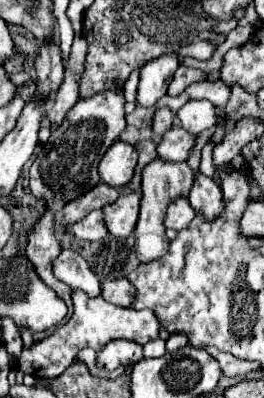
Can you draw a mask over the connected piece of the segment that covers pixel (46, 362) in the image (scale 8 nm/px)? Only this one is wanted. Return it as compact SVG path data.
M73 292L73 316L67 320L65 326L57 328L51 336L47 336L39 344L33 344L29 350L23 350L17 360L17 368L25 374L55 378L61 372L65 372L65 368L83 348L93 348L95 352L101 352L107 342L119 338L133 340L137 344L147 344L159 338L159 330L161 330L161 322L151 310L121 308L105 302L101 296L89 298L85 292Z

